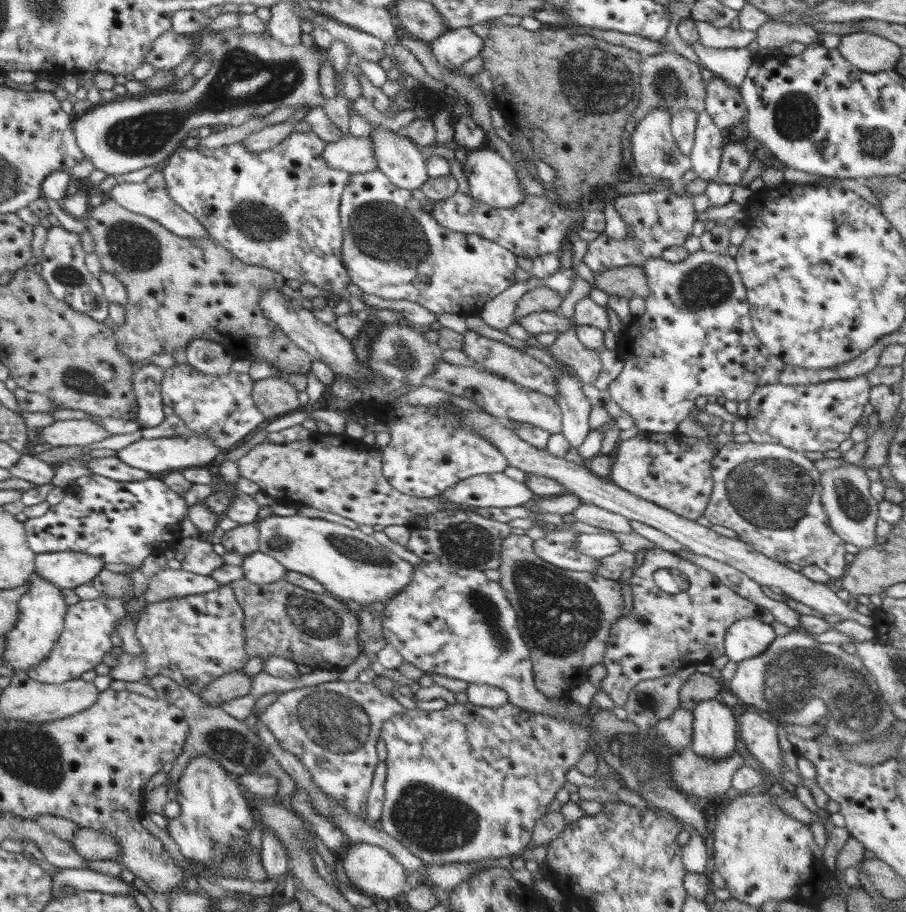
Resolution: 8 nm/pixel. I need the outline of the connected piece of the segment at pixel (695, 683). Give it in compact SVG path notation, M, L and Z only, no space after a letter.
M696 671L681 686L680 706L692 711L700 701L718 698L724 687L725 684L721 680L712 678L710 674Z

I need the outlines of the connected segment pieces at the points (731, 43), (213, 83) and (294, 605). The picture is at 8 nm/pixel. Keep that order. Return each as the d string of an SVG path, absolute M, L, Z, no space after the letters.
M691 19L699 34L699 42L704 48L747 48L756 40L756 31L732 30L728 27L716 28L708 22Z
M204 28L200 34L200 46L196 50L196 62L204 55L210 53L212 66L209 72L198 79L188 91L184 93L160 94L150 96L142 103L137 98L116 99L110 104L98 105L91 108L86 114L74 117L74 131L77 145L80 151L88 158L95 169L107 175L120 177L129 172L134 172L149 166L161 166L168 158L183 146L182 142L188 137L192 128L209 126L211 129L224 124L227 127L237 127L248 122L254 117L263 117L282 106L308 105L310 108L322 107L332 124L343 132L343 136L351 135L349 131L349 100L342 94L325 100L319 87L318 73L322 62L325 60L325 52L316 45L312 47L298 44L298 46L284 46L272 36L262 34L242 34L242 30L232 28L224 30L222 34L208 34Z
M239 579L230 584L244 617L244 650L249 658L260 656L263 659L281 656L295 663L307 663L312 669L344 670L362 653L361 642L358 640L360 623L351 606L334 599L330 594L310 592L295 586L286 580L271 584L252 584L248 580Z

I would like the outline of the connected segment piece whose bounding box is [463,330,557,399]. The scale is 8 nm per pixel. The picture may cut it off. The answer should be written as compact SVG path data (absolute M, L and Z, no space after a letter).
M469 330L463 335L465 340L464 352L478 364L489 368L491 372L500 375L504 379L510 379L520 386L530 390L541 392L551 396L553 399L557 395L557 380L554 371L546 364L539 362L530 355L522 353L520 349L511 347L506 343L483 337Z

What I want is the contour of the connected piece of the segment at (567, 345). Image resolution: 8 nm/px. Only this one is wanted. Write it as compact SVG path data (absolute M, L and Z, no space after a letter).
M577 325L561 332L556 341L544 347L558 362L570 366L585 383L594 385L602 368L597 351L586 348L577 337Z

